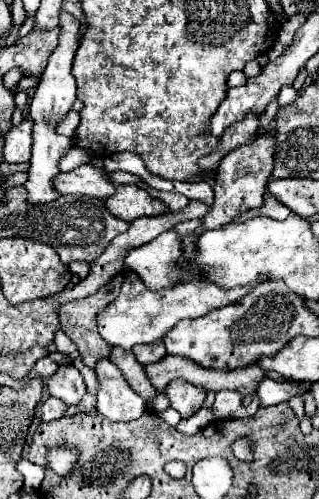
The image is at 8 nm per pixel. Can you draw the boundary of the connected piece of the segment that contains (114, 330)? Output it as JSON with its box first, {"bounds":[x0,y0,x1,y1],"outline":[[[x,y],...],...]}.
{"bounds":[96,272,254,350],"outline":[[[128,272],[118,298],[96,316],[98,334],[106,340],[106,344],[120,346],[122,350],[130,350],[136,344],[152,344],[156,340],[162,340],[168,330],[172,330],[180,320],[194,320],[212,308],[232,304],[252,288],[254,286],[244,286],[240,290],[220,290],[210,282],[184,282],[180,286],[172,286],[172,290],[152,292],[144,286],[144,282],[140,282],[138,274]]]}

